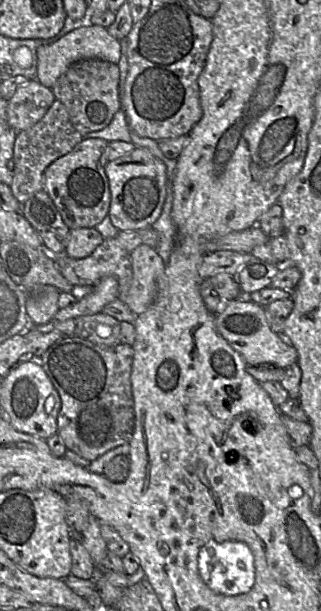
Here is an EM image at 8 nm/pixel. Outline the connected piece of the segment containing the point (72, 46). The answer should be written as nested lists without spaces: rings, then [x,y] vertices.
[[[85,21],[56,42],[38,47],[36,80],[43,86],[52,88],[58,78],[75,62],[84,59],[100,59],[118,64],[120,58],[120,40],[113,37],[105,27]]]

